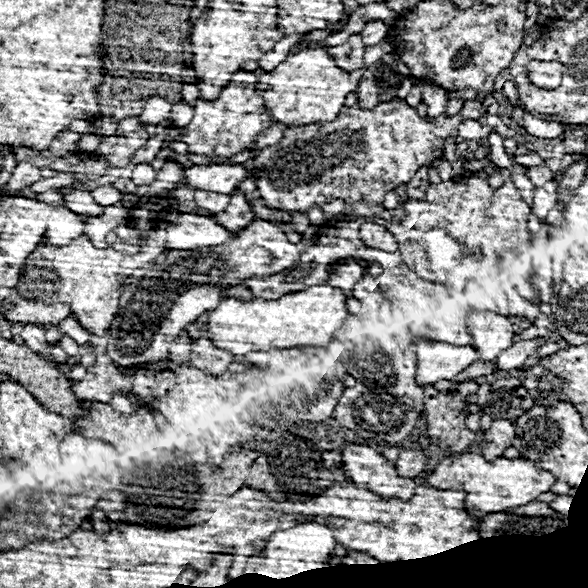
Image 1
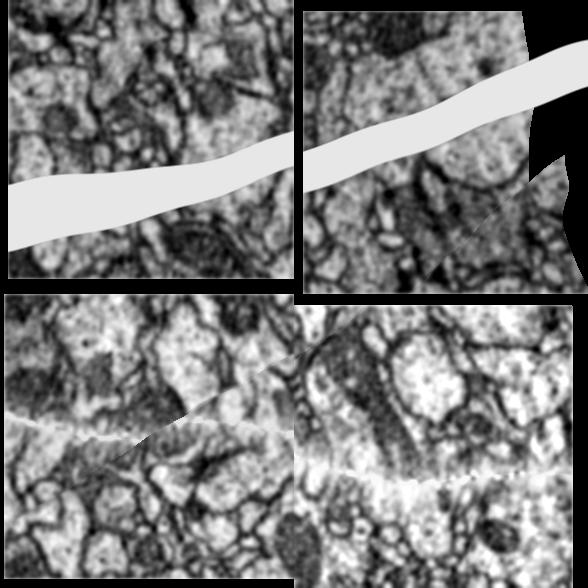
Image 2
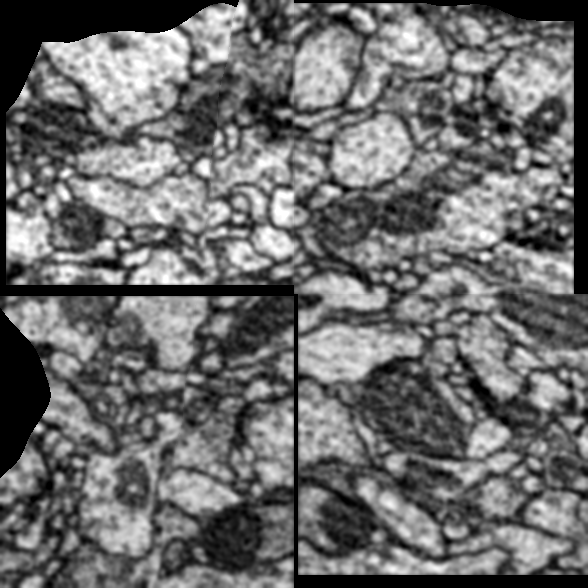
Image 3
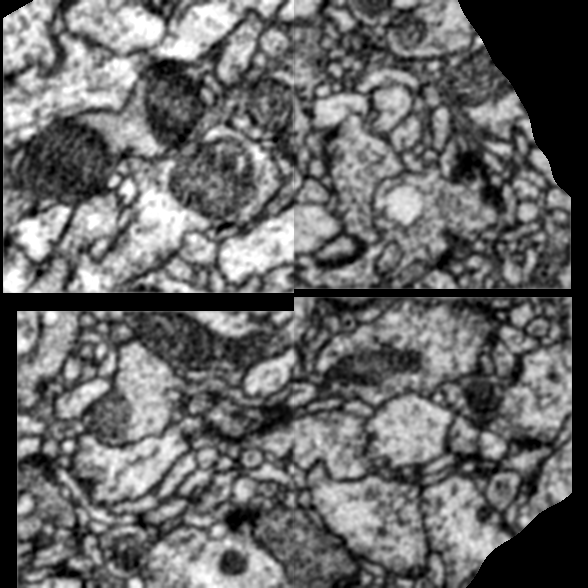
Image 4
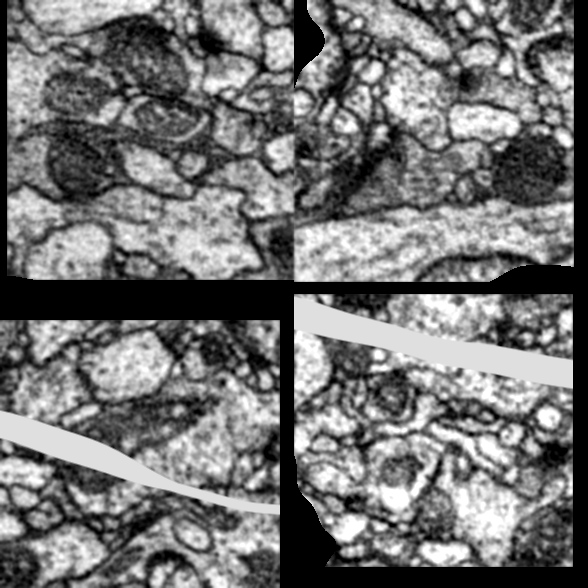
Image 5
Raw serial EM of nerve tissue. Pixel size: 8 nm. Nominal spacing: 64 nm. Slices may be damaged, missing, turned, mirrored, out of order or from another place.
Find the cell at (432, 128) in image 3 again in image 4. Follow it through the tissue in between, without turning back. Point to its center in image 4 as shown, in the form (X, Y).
(463, 434)

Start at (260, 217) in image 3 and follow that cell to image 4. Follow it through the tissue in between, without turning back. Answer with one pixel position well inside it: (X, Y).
(251, 458)

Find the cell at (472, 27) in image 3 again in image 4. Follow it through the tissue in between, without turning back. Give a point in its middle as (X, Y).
(501, 489)

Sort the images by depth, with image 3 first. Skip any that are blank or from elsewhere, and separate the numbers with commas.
3, 2, 5, 1, 4

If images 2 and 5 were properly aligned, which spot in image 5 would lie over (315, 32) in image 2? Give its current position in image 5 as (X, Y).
(353, 386)

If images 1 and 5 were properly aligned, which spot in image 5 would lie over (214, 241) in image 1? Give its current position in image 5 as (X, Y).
(26, 540)

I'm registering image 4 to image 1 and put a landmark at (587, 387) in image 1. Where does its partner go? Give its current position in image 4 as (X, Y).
(440, 14)

